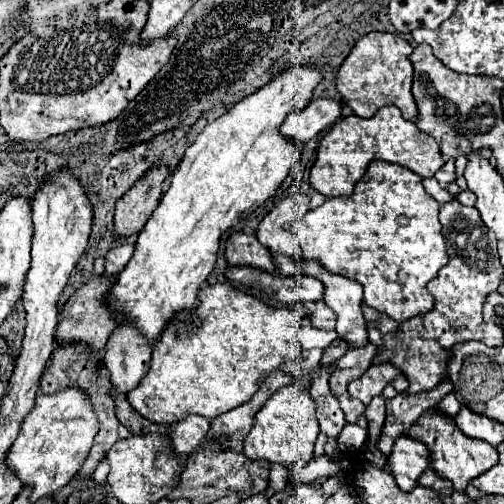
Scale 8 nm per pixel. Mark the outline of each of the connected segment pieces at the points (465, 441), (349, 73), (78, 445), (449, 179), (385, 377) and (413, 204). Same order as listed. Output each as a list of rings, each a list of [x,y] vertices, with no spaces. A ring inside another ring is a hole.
[[[434,408],[426,410],[426,414],[422,414],[414,426],[418,426],[416,430],[424,430],[424,432],[408,432],[408,436],[418,438],[428,446],[428,450],[432,454],[430,466],[442,478],[450,478],[456,490],[464,490],[472,478],[480,476],[482,472],[490,470],[494,464],[498,464],[498,452],[494,446],[490,446],[488,442],[478,442],[474,438],[466,438],[466,434],[462,434],[462,430],[458,430],[458,426],[454,426],[454,418],[442,414]]]
[[[368,32],[356,42],[336,76],[336,90],[340,92],[344,102],[354,110],[354,114],[370,118],[378,108],[386,104],[398,106],[406,120],[412,120],[418,114],[410,92],[412,62],[408,60],[408,56],[412,54],[412,50],[414,48],[406,40],[388,32]]]
[[[68,388],[56,394],[38,394],[36,406],[24,418],[22,430],[8,452],[6,466],[24,488],[30,488],[30,500],[40,500],[62,490],[74,478],[92,448],[96,432],[98,420],[86,392]]]
[[[448,160],[436,174],[434,178],[440,182],[442,188],[446,188],[448,184],[452,184],[456,180],[456,170],[454,170],[454,160]]]
[[[382,362],[380,366],[370,366],[360,378],[348,384],[348,394],[364,402],[364,406],[370,404],[370,400],[378,394],[382,394],[384,386],[390,384],[400,374],[398,366],[392,362]]]
[[[374,160],[370,162],[366,174],[358,180],[350,196],[328,198],[322,206],[310,210],[302,220],[296,220],[292,224],[292,232],[296,234],[298,246],[302,248],[306,260],[316,260],[332,274],[340,274],[360,282],[364,286],[364,304],[388,314],[396,322],[404,322],[416,314],[432,310],[434,298],[428,292],[426,284],[448,262],[442,226],[438,220],[438,208],[438,202],[424,190],[422,178],[418,178],[418,174],[398,164]],[[376,216],[394,216],[392,228],[390,224],[386,228],[386,222],[374,222]]]

